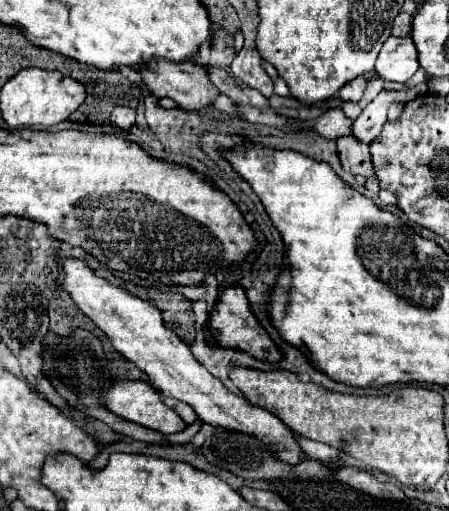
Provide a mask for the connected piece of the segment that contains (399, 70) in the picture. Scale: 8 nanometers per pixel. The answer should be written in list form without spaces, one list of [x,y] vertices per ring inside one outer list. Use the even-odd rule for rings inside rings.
[[[389,36],[377,56],[375,72],[383,80],[407,82],[417,72],[417,68],[419,68],[417,50],[415,50],[411,38],[409,36],[405,36],[405,38]]]

